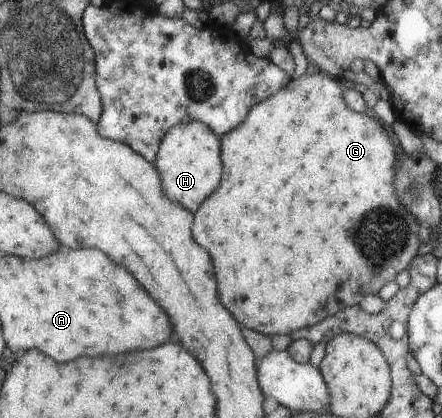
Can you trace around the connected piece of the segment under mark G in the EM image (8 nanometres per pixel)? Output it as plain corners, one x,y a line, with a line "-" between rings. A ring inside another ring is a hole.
317,71
312,74
301,74
296,79
290,79
286,86
283,86
281,90
277,90
274,94
269,95
261,102
251,106
249,113
243,118
242,122
239,122
237,127
228,131
226,134
220,136
221,139
221,159
223,159
223,183
219,183
219,191
215,191
215,195
211,195
211,199
207,199
207,203
202,203
195,212
195,227
191,227
191,235
195,235
195,241
201,245
201,247
207,247
207,251
211,251
211,261
215,263
215,271
219,271
219,299
223,299
223,307
227,307
227,311
231,311
231,315
235,315
235,319
239,319
239,323
243,323
243,327
251,329
257,332
260,337
267,338
273,333
279,335
291,335
295,330
299,328
306,328
313,326
322,319
330,317
330,315
337,314
338,311
346,309
349,305
359,305
359,301
365,297
365,295
371,295
376,293
389,281
393,280
393,277
400,271
403,271
405,267
413,261
415,251
419,247
419,241
417,241
417,227
420,227
418,220
414,218
403,207
402,201
398,198
398,194
394,188
394,177
398,173
398,169
395,169
395,145
389,141
387,133
383,131
383,127
379,125
380,121
375,121
375,118
369,117
369,112
354,112
351,111
346,105
343,105
343,99
341,99
341,87
339,83
335,81
333,76
329,77
329,74
325,72
-
343,289
343,305
337,307
335,303
339,303
339,297
337,297
337,291

